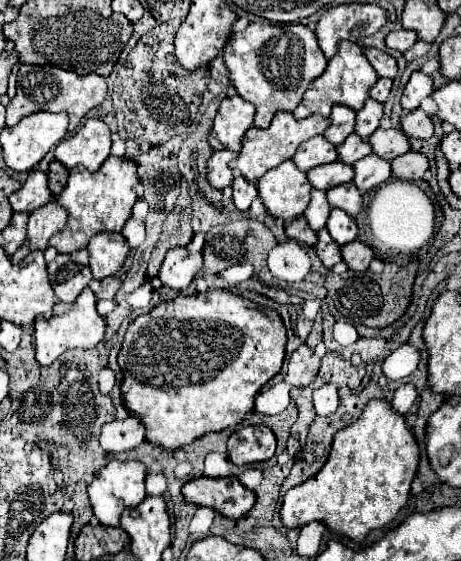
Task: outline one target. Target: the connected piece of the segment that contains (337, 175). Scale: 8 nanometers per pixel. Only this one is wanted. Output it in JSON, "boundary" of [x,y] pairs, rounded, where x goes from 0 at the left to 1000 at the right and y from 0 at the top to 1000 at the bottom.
{"boundary":[[[725,287],[725,291],[690,294],[690,298],[672,301],[664,312],[668,312],[668,323],[677,326],[677,333],[685,333],[694,340],[711,340],[729,330],[764,323],[768,319],[768,298],[751,294],[742,287]]]}

